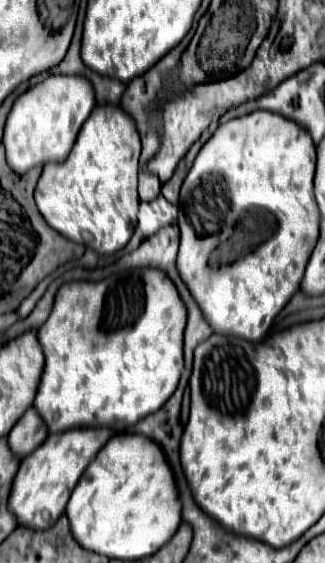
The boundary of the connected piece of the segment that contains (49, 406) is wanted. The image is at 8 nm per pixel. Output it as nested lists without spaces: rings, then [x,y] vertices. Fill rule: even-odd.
[[[137,267],[137,269],[125,271],[123,277],[111,275],[111,277],[103,279],[103,281],[71,281],[71,283],[65,283],[57,291],[55,305],[53,305],[53,311],[51,311],[49,319],[39,329],[39,341],[41,341],[43,353],[45,353],[45,369],[43,369],[43,375],[41,375],[41,385],[39,385],[37,397],[35,397],[35,407],[43,413],[47,425],[49,425],[49,431],[55,433],[59,429],[71,429],[71,427],[103,427],[103,425],[113,427],[115,431],[125,431],[125,429],[133,427],[139,419],[143,419],[143,417],[159,411],[159,407],[163,407],[163,403],[177,389],[177,383],[179,383],[179,377],[181,377],[181,371],[183,371],[183,331],[185,331],[185,323],[187,323],[187,307],[181,301],[175,283],[167,277],[165,271],[161,271],[157,267]],[[123,327],[125,327],[125,333],[123,333],[123,339],[121,341],[117,341],[117,343],[113,343],[109,347],[103,345],[105,343],[105,339],[103,339],[103,335],[105,335],[103,331],[105,329],[117,331],[117,329],[123,329]]]

